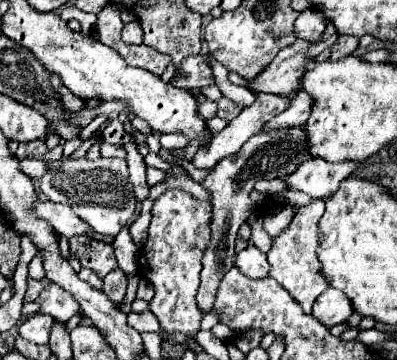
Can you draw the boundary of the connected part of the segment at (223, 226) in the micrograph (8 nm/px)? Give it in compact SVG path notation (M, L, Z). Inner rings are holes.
M303 126L297 128L271 128L271 132L261 130L253 138L249 138L239 152L233 156L223 158L213 172L205 178L203 186L211 192L213 200L213 220L211 220L211 244L205 250L203 256L203 270L201 270L201 286L197 292L197 306L201 312L209 312L215 300L217 286L225 272L233 266L235 260L235 240L239 226L249 218L253 208L249 206L249 192L253 190L253 184L261 178L283 178L295 172L299 164L303 164L307 158L307 144L303 144Z

